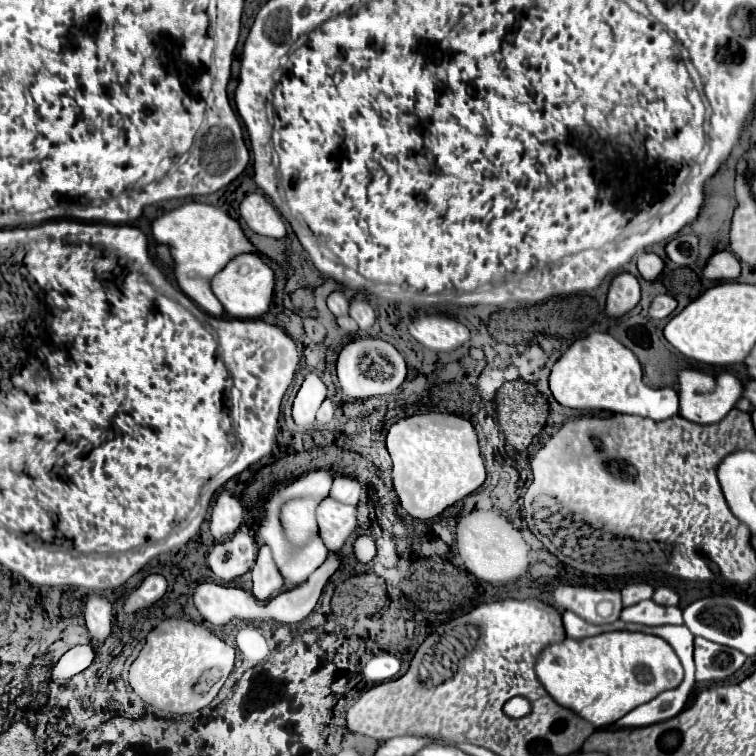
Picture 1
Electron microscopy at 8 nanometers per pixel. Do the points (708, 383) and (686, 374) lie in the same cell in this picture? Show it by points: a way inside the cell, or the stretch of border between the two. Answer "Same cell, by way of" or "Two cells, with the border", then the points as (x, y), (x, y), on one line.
Same cell, by way of (697, 380)

